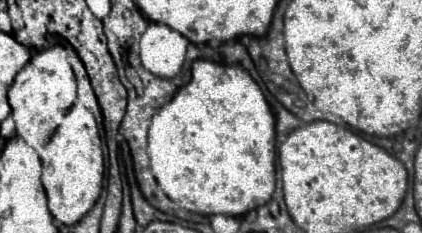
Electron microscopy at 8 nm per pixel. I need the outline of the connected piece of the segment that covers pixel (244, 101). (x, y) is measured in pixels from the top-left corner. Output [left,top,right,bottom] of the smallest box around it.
[148,58,276,216]

